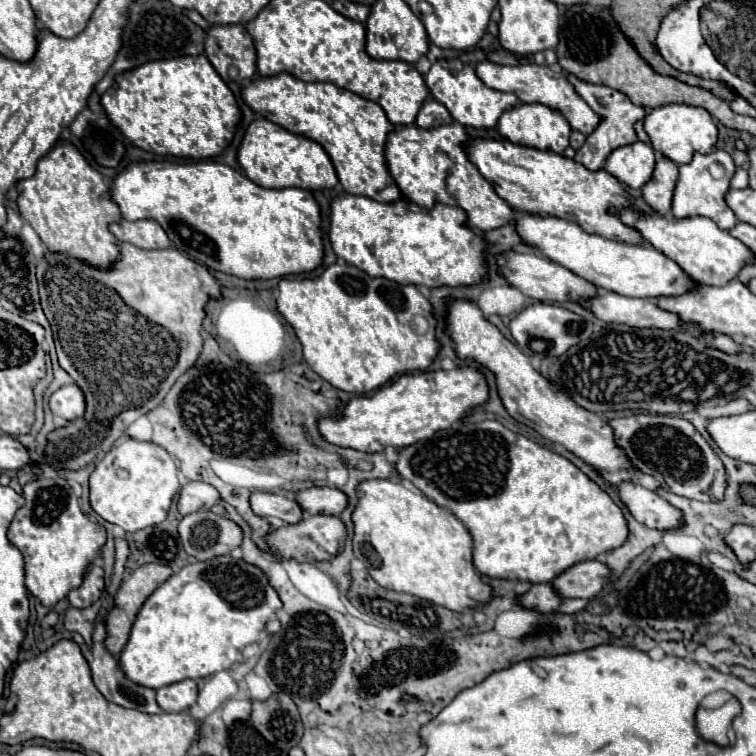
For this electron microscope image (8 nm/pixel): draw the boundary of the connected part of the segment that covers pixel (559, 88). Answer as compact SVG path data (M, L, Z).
M479 62L473 66L475 74L481 78L483 84L487 84L493 90L501 90L501 92L515 92L515 96L523 102L523 104L545 104L551 110L557 110L573 130L579 130L583 134L591 134L591 130L595 130L595 126L599 124L599 116L587 106L587 102L583 102L583 98L579 98L579 94L575 94L575 90L571 90L571 84L567 82L565 74L549 68L549 66L537 66L537 64L519 64L519 66L503 66L503 64L495 64L495 62Z

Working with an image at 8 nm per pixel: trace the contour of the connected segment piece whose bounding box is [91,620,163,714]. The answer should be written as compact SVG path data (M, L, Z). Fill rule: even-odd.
M99 620L93 628L93 662L91 662L91 674L97 690L117 706L133 708L145 714L161 714L163 710L155 700L155 690L143 688L125 678L123 670L119 670L117 658L107 654L107 648L103 646L105 636L107 636L105 626Z

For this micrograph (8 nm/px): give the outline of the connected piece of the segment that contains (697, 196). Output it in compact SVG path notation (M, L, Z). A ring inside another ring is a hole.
M713 150L709 154L693 154L693 160L679 166L679 180L673 194L671 212L675 218L705 216L711 218L721 230L731 230L737 224L733 210L725 204L725 192L731 188L731 174L735 172L733 158L725 150ZM719 166L721 174L713 174L713 168Z

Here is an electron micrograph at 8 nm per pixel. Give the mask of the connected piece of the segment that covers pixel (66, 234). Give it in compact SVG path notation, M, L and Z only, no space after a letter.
M63 142L39 160L37 172L31 178L17 182L17 206L21 216L33 226L51 252L65 252L93 266L107 268L119 258L117 240L107 226L123 218L119 208L111 202L107 188L103 176L83 154L73 144Z

